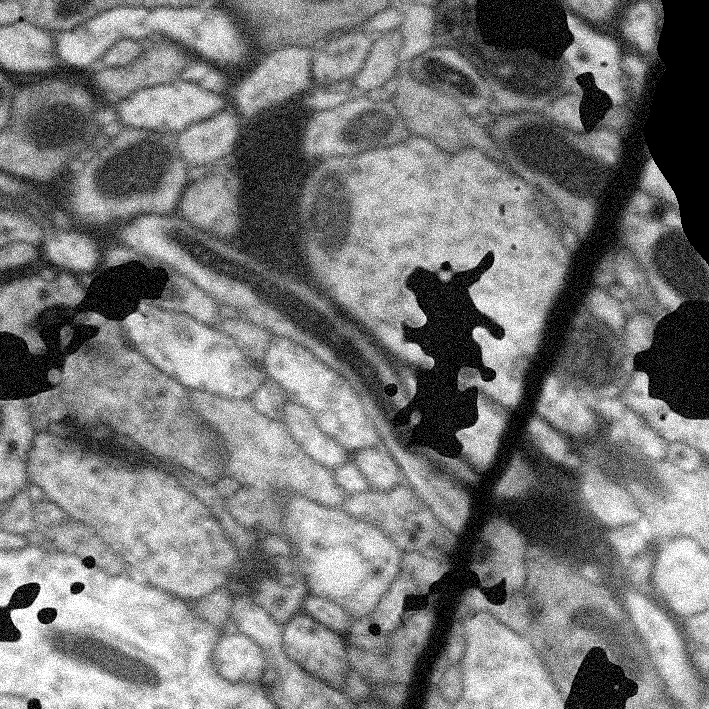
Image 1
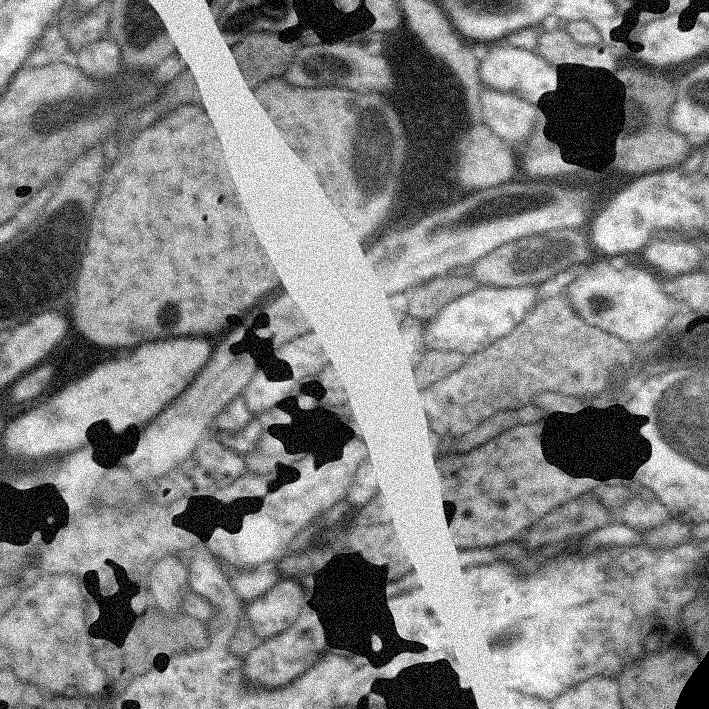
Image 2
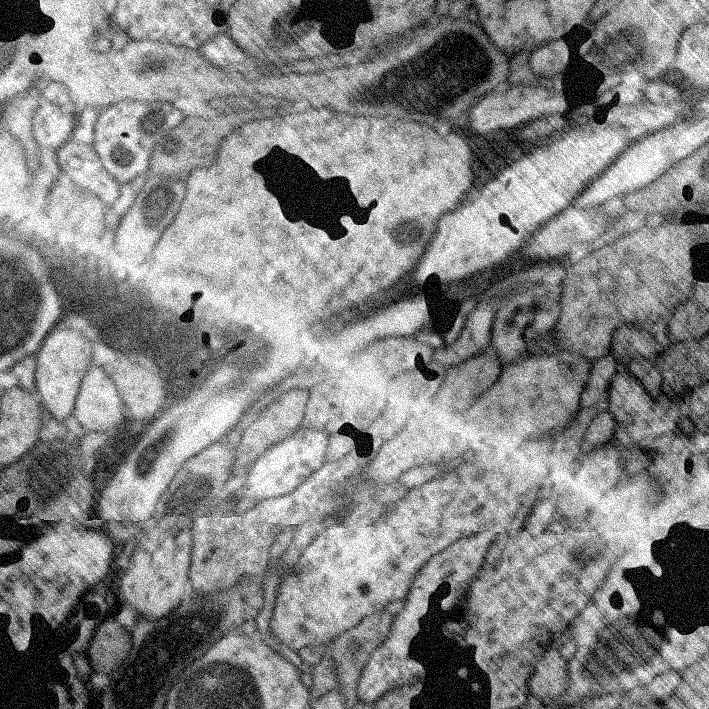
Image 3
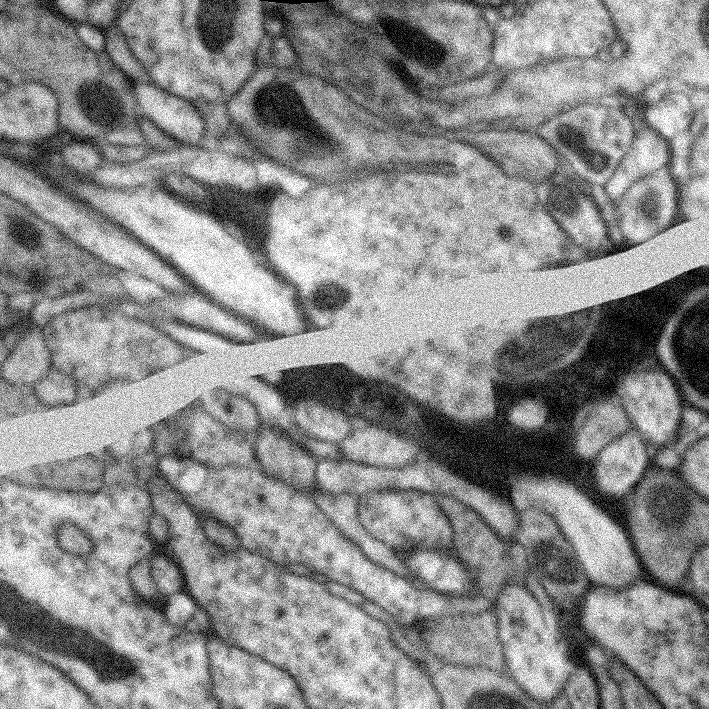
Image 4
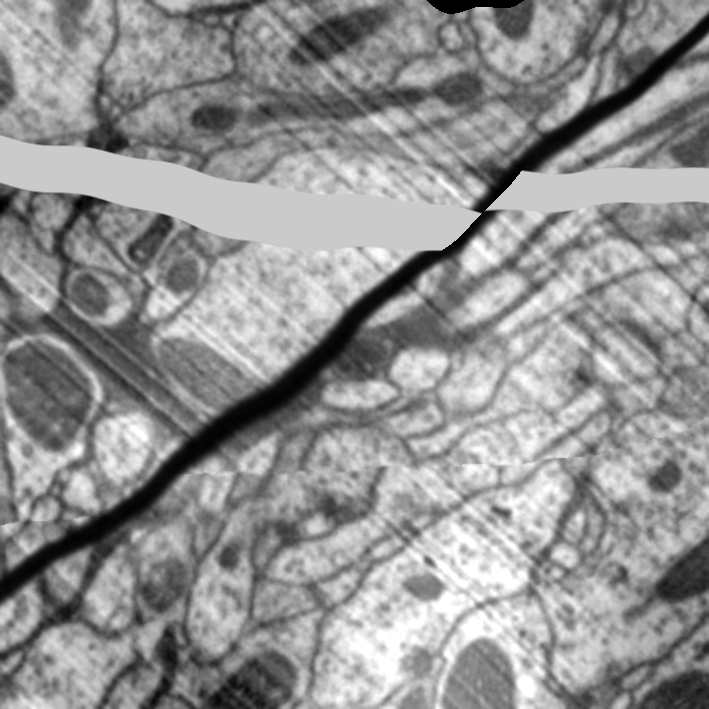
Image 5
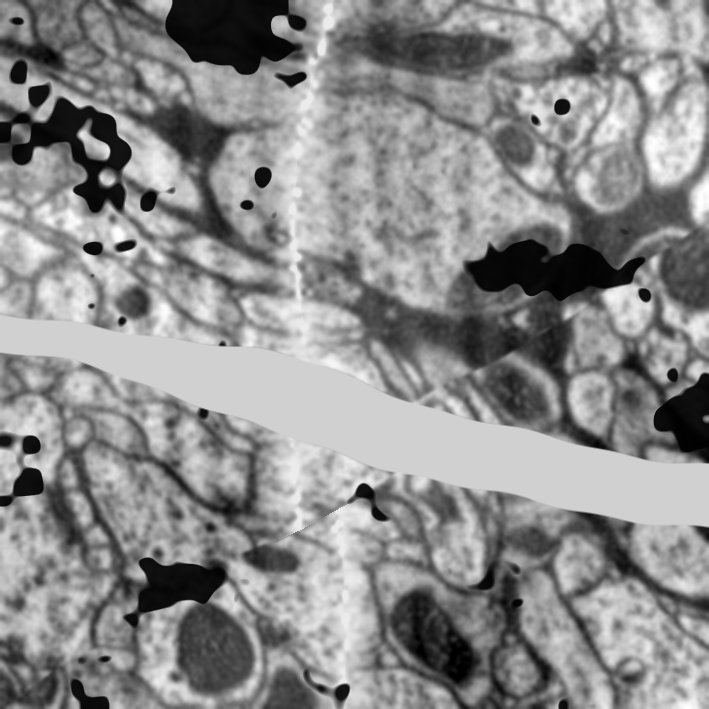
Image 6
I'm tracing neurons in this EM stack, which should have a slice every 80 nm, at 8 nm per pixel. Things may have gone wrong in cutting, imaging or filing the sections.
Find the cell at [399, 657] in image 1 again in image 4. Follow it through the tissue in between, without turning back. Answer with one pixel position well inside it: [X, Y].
[134, 439]

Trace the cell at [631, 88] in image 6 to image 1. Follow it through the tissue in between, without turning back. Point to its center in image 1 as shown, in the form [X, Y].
[381, 65]

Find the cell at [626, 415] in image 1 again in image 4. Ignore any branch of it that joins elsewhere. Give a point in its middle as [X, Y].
[179, 117]

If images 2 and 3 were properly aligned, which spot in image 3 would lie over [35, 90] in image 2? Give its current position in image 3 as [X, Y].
[263, 7]

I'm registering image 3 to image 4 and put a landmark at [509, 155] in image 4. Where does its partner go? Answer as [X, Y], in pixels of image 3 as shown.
[219, 137]

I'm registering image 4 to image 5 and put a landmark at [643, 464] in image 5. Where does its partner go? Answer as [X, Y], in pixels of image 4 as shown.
[92, 528]

